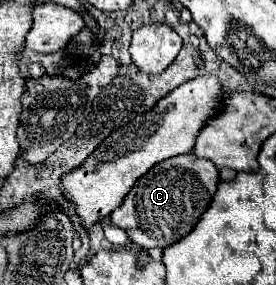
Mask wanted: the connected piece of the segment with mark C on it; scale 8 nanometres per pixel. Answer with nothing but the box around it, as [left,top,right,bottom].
[111,154,219,250]

